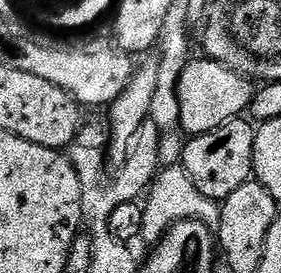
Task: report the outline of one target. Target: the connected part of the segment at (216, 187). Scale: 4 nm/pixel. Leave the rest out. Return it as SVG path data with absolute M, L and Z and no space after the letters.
M233 117L212 131L191 136L183 144L180 164L200 195L209 201L221 203L228 199L228 195L232 195L232 191L236 191L236 187L244 187L244 183L251 180L254 172L255 132L255 126L249 120Z

